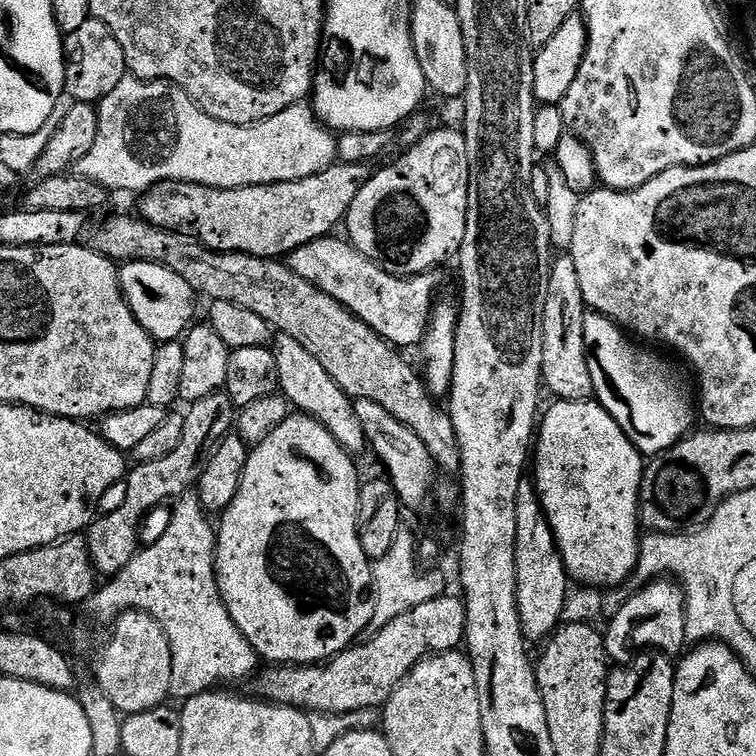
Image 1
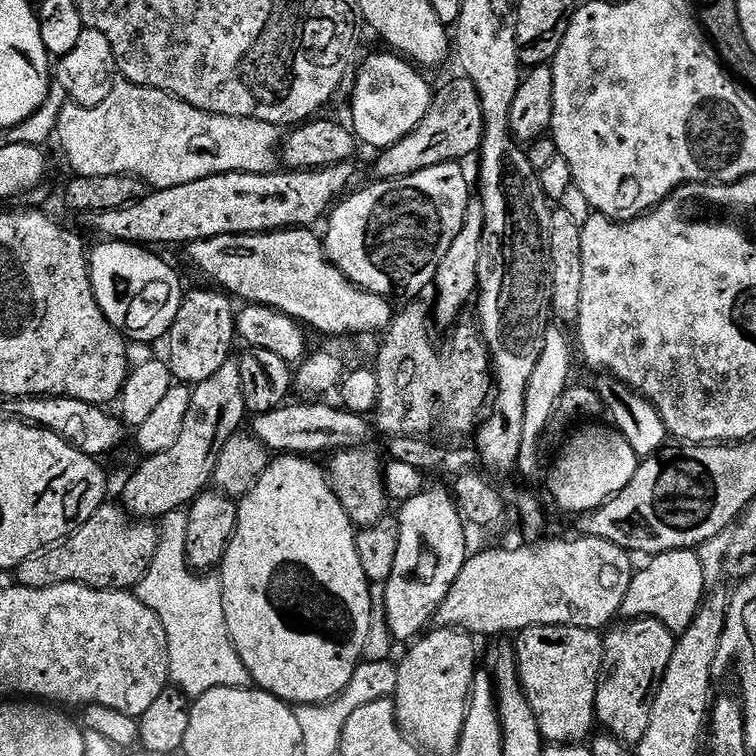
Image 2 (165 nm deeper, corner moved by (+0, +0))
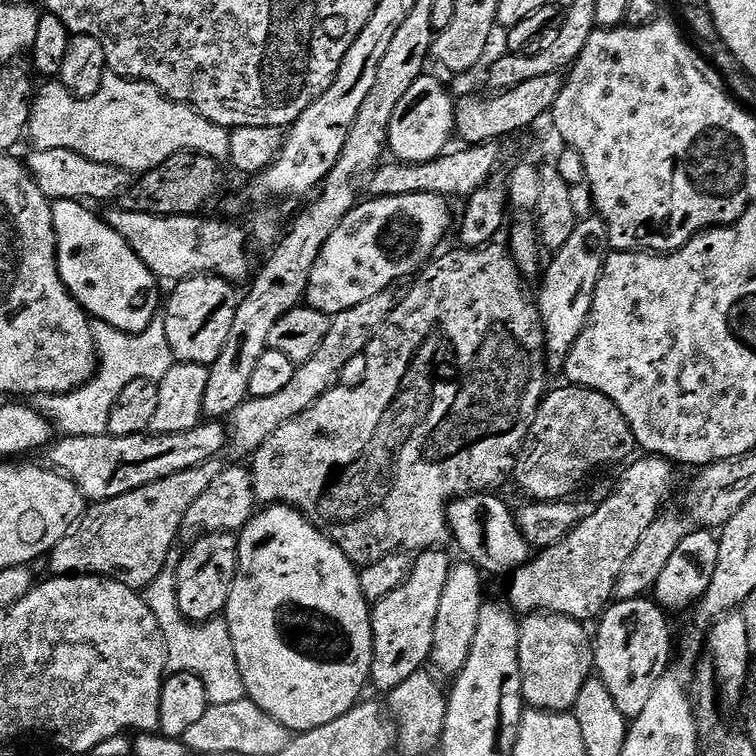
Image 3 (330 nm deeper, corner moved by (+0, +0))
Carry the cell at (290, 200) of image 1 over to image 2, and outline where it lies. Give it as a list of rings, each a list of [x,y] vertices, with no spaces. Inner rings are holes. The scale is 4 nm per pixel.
[[[466,78],[459,79],[450,81],[445,88],[437,87],[432,97],[432,104],[428,107],[426,118],[422,118],[422,122],[418,122],[418,126],[414,130],[410,130],[410,134],[406,134],[406,138],[402,138],[397,144],[383,149],[377,155],[380,156],[376,160],[375,179],[377,181],[406,178],[410,174],[418,174],[418,170],[426,170],[430,166],[438,166],[439,164],[464,162],[467,156],[475,157],[479,153],[480,142],[484,139],[482,106],[478,94],[474,90],[474,82],[470,82]]]

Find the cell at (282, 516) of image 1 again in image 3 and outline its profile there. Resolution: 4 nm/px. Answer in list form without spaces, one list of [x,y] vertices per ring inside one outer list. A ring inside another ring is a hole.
[[[286,504],[264,506],[253,515],[245,528],[238,533],[238,562],[236,577],[230,590],[230,598],[226,609],[226,619],[230,638],[234,642],[234,654],[238,658],[240,673],[244,679],[244,690],[247,699],[255,702],[274,722],[288,729],[289,733],[299,734],[309,732],[318,726],[326,726],[334,722],[334,718],[342,718],[361,699],[360,696],[370,684],[372,674],[372,608],[362,594],[360,573],[357,565],[352,563],[346,554],[326,534],[322,534],[315,526],[299,512]]]

